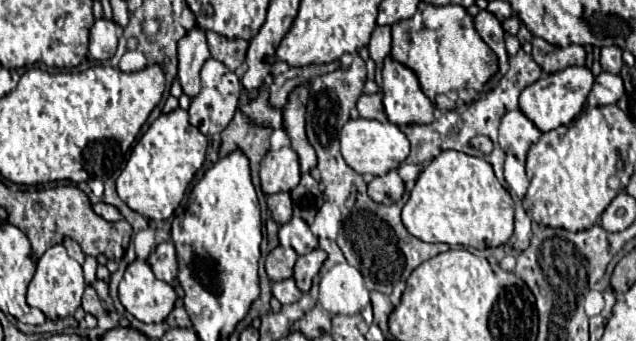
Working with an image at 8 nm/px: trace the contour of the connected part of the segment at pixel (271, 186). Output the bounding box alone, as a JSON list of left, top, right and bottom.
[259,148,299,194]

